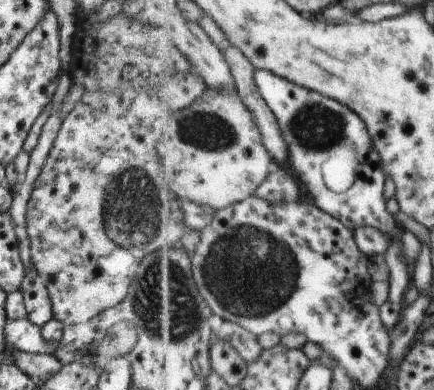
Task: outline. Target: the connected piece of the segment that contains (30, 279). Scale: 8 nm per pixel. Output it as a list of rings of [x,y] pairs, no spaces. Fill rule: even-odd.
[[[30,265],[28,271],[25,271],[20,289],[22,290],[27,318],[41,328],[52,319],[53,313],[46,283],[34,265]]]

